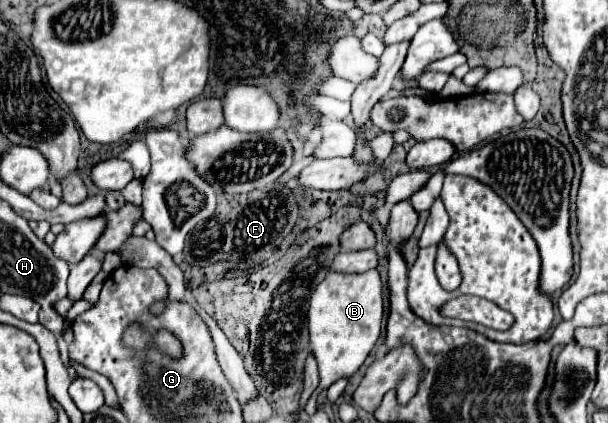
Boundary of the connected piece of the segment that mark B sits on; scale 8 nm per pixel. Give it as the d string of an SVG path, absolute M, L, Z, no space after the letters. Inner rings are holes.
M376 269L366 273L328 273L326 279L314 289L308 309L310 353L318 363L320 385L316 395L328 389L338 379L350 379L366 361L368 353L380 337L380 323L384 315L382 281Z

